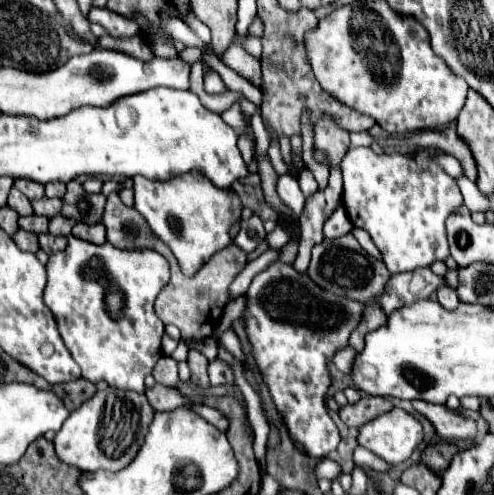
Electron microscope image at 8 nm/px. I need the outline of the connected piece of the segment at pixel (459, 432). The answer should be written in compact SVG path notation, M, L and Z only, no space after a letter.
M414 400L412 404L422 416L426 416L434 424L440 438L444 440L474 440L476 438L478 430L474 420L464 418L462 414L452 412L440 404L430 404L422 400Z

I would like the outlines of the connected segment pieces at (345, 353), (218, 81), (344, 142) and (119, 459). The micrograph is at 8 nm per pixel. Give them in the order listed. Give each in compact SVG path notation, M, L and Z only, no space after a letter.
M342 346L342 350L336 350L334 352L334 356L332 356L332 362L334 362L334 366L340 370L340 372L348 372L350 370L350 364L352 364L352 360L354 360L354 354L356 350L354 348L350 348L350 346Z
M210 72L208 76L204 76L204 90L206 90L208 94L222 94L222 92L226 92L228 88L226 88L226 84L222 82L222 78L220 78L218 72Z
M328 118L318 120L318 126L314 128L314 150L326 150L326 158L330 158L330 162L326 164L330 168L340 164L348 148L350 148L350 136L346 130L342 130Z
M118 388L96 392L94 398L86 400L78 410L70 412L68 420L54 438L56 454L62 462L76 466L84 472L94 472L100 468L118 472L126 468L138 454L152 418L154 410L144 394Z

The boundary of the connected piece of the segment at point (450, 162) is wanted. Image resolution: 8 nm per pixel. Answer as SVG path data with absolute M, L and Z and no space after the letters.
M444 154L439 156L436 160L438 164L444 168L444 171L453 178L456 179L464 175L460 162L454 156Z

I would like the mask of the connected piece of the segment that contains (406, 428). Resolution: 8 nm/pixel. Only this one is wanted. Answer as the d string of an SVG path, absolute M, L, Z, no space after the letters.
M392 408L360 428L358 444L390 464L400 464L412 456L422 438L422 424L406 410Z

